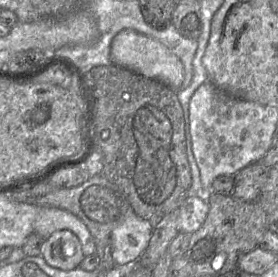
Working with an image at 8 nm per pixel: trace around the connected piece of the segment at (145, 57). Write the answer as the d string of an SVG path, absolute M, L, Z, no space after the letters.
M124 29L114 36L110 48L112 65L127 69L145 78L157 80L174 90L178 90L183 83L182 62L166 46L154 38L133 29Z

